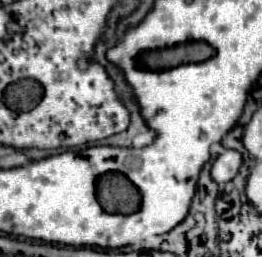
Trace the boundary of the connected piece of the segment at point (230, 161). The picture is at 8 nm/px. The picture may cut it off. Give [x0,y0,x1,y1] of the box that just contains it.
[211,150,243,184]

